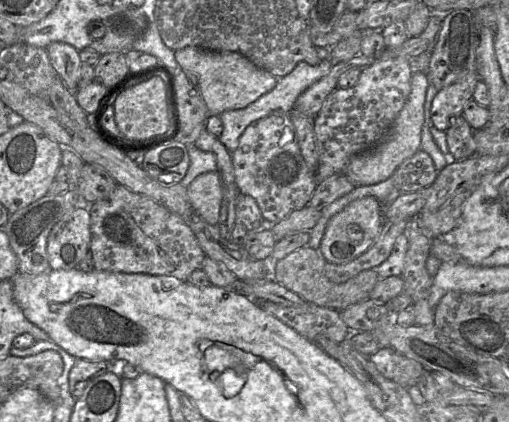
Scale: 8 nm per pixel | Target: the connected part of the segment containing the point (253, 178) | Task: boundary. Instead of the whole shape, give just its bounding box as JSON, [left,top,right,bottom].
[231,110,319,226]

